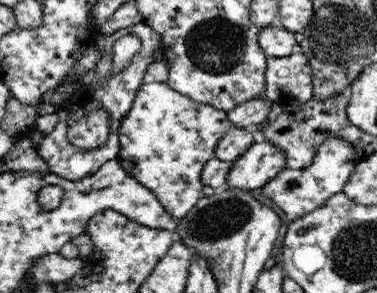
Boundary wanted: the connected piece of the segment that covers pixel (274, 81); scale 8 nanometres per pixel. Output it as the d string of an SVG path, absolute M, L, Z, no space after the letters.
M297 50L286 57L267 58L265 71L267 84L262 96L271 99L271 101L284 104L288 110L296 110L301 104L312 99L312 67L309 59L304 57L304 54L299 53Z

